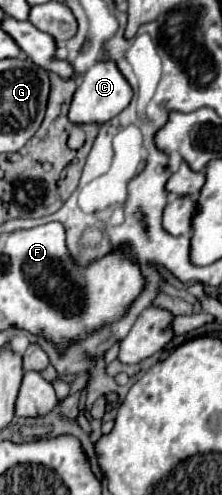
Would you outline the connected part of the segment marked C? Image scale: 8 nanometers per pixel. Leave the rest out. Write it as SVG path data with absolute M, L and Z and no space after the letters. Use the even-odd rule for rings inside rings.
M99 60L93 68L89 68L85 72L85 76L75 92L73 104L69 108L69 120L77 122L77 124L89 124L89 122L105 124L111 118L115 118L125 106L129 106L131 98L133 98L133 88L125 80L125 76L119 72L117 64L113 60Z

